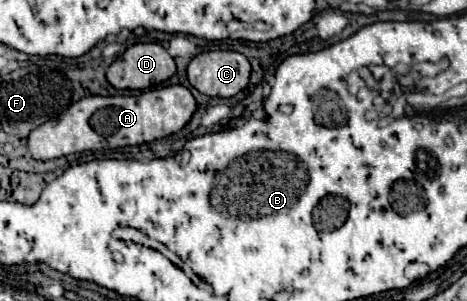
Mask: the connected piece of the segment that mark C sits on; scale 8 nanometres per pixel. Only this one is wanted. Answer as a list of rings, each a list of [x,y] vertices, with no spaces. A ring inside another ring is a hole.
[[[206,51],[188,63],[188,81],[208,97],[234,97],[246,89],[250,61],[236,51]]]

